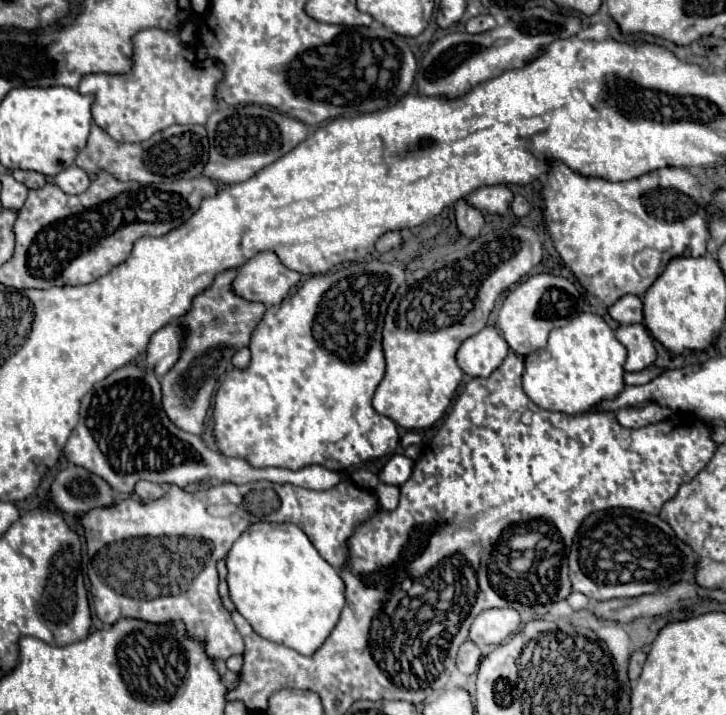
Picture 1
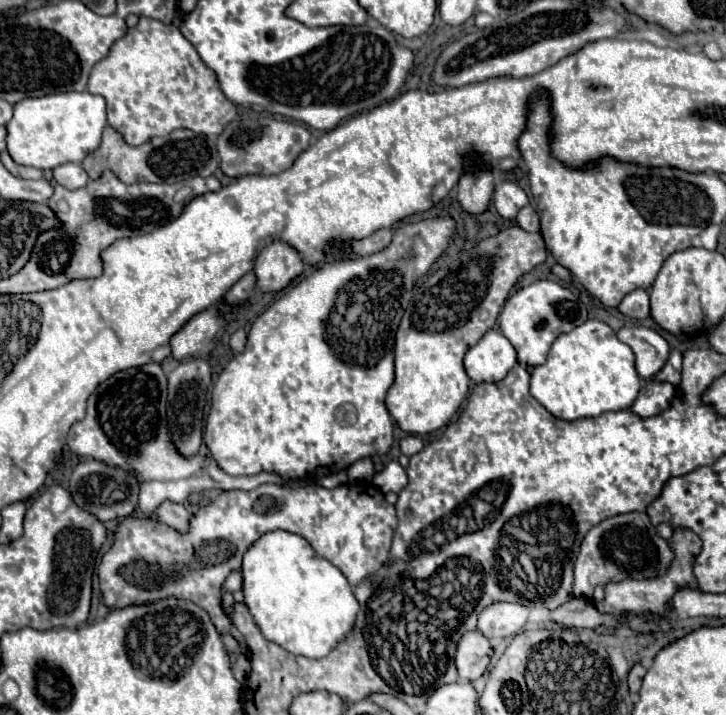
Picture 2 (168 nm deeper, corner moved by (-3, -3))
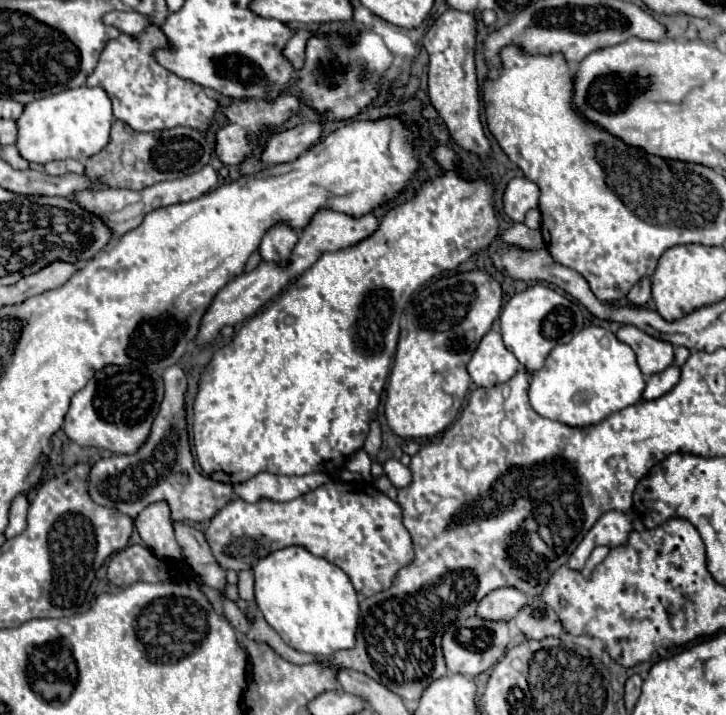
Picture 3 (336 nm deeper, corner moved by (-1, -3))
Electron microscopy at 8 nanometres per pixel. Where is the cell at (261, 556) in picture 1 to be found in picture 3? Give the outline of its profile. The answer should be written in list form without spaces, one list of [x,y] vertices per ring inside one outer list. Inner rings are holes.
[[[289,546],[261,558],[255,564],[253,574],[255,574],[257,608],[265,616],[267,624],[285,640],[285,644],[289,644],[299,652],[307,652],[315,656],[331,656],[335,650],[355,646],[355,632],[359,622],[359,600],[355,588],[351,586],[349,576],[341,568],[327,562],[325,558],[313,556],[309,550],[301,546]]]

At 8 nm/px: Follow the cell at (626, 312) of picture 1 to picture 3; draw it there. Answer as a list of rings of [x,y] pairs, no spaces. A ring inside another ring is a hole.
[[[641,278],[627,294],[629,302],[633,306],[645,306],[651,300],[651,280],[649,278]]]

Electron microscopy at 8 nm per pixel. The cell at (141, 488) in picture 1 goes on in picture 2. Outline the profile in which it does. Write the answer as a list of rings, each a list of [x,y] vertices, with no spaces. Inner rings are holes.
[[[163,502],[157,510],[157,518],[161,522],[165,522],[167,526],[171,526],[173,530],[185,534],[189,532],[189,510],[183,504],[173,504],[173,502]]]

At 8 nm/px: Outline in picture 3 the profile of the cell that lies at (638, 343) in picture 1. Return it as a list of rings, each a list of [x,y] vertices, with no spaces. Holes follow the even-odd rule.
[[[621,326],[617,338],[637,352],[637,364],[645,376],[657,374],[673,364],[673,346],[645,334],[635,326]]]

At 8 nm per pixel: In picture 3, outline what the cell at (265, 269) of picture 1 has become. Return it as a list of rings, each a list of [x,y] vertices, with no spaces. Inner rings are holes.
[[[279,222],[271,230],[267,230],[267,234],[263,236],[261,246],[259,246],[261,258],[265,262],[287,266],[289,256],[291,256],[293,248],[295,248],[297,240],[299,240],[299,234],[293,228],[289,228],[287,224]]]

